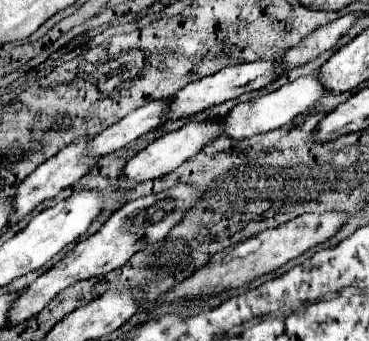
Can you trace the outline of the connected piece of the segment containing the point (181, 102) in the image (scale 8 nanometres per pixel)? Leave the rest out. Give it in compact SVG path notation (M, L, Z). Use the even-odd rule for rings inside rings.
M278 55L270 61L254 61L254 63L244 63L244 65L232 65L232 67L224 67L222 71L210 75L210 77L204 77L204 79L198 79L194 83L188 83L186 87L182 87L174 97L174 115L170 115L170 121L176 121L176 119L182 119L182 117L190 117L194 113L200 113L208 107L214 107L214 105L220 105L224 101L230 101L230 99L236 99L244 93L250 93L250 91L258 91L262 87L266 87L274 77L276 77L276 69L274 69L274 63Z

